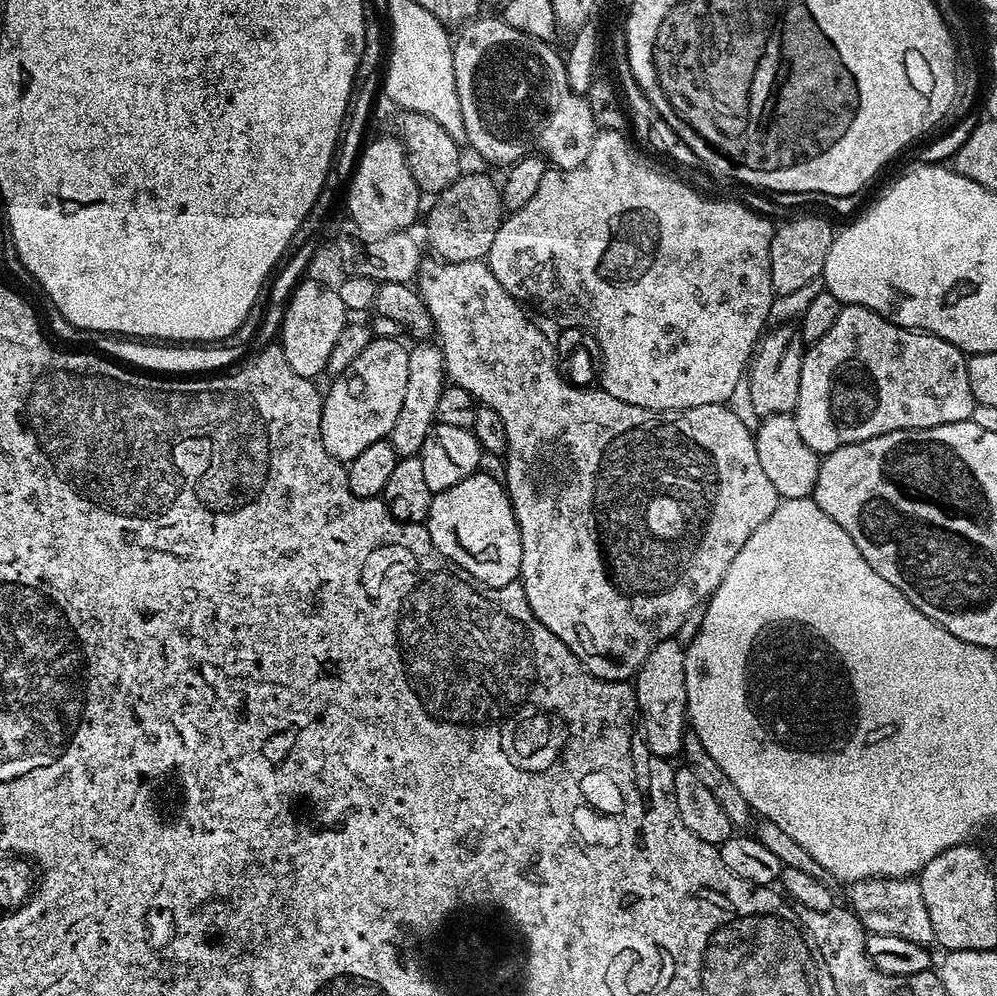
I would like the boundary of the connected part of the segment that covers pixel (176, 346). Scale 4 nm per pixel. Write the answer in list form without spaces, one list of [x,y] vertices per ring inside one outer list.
[[[248,320],[236,324],[233,332],[218,338],[154,338],[149,332],[124,332],[93,328],[89,340],[99,353],[122,361],[131,367],[160,374],[204,374],[225,369],[246,350],[254,328]]]

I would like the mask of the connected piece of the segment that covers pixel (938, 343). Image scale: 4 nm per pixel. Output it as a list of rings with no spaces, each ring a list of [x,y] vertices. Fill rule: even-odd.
[[[845,304],[840,309],[838,319],[834,326],[818,338],[818,342],[807,345],[803,351],[802,368],[798,378],[798,402],[794,409],[798,434],[802,436],[802,442],[814,450],[817,454],[827,454],[838,450],[838,446],[846,446],[854,442],[862,442],[866,438],[874,438],[878,434],[890,434],[894,430],[910,430],[911,428],[929,428],[930,426],[942,426],[950,422],[962,422],[972,418],[972,411],[976,409],[977,402],[971,393],[970,375],[967,373],[969,357],[959,352],[950,342],[946,342],[937,336],[931,336],[928,332],[918,332],[910,328],[903,328],[870,310],[866,306],[857,304]]]

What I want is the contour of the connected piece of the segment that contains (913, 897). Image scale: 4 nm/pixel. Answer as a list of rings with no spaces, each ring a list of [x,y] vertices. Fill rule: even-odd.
[[[874,876],[871,880],[855,881],[851,888],[851,911],[869,933],[890,934],[894,938],[906,938],[906,942],[925,946],[935,941],[934,926],[930,926],[930,914],[926,914],[926,902],[922,902],[919,879]]]

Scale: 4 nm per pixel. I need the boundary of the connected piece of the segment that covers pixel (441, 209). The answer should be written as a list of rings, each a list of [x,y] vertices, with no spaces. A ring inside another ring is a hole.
[[[461,174],[446,190],[435,193],[432,209],[423,217],[424,232],[428,235],[428,244],[432,247],[431,255],[445,264],[484,260],[490,250],[490,242],[494,242],[494,234],[498,234],[498,226],[502,219],[502,205],[500,203],[500,189],[497,181],[488,176],[468,176]]]

